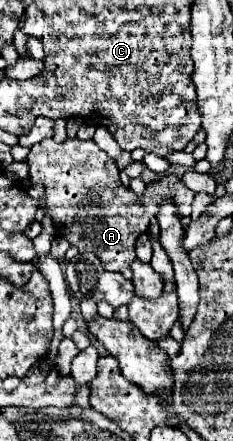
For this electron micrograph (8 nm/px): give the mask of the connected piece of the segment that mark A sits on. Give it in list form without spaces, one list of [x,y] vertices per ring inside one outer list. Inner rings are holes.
[[[67,138],[65,142],[43,140],[35,144],[27,156],[29,164],[29,180],[43,184],[43,198],[39,198],[39,206],[45,214],[51,216],[57,236],[65,238],[71,246],[75,246],[81,254],[93,252],[99,256],[105,270],[131,270],[131,262],[135,262],[135,244],[139,236],[147,234],[151,220],[159,212],[163,200],[171,198],[179,216],[191,216],[191,202],[195,192],[189,190],[175,174],[163,174],[147,184],[141,200],[133,190],[125,188],[119,180],[119,168],[115,160],[111,160],[93,140]],[[103,178],[103,186],[121,186],[115,200],[107,206],[103,204],[75,204],[73,186],[99,186]]]

